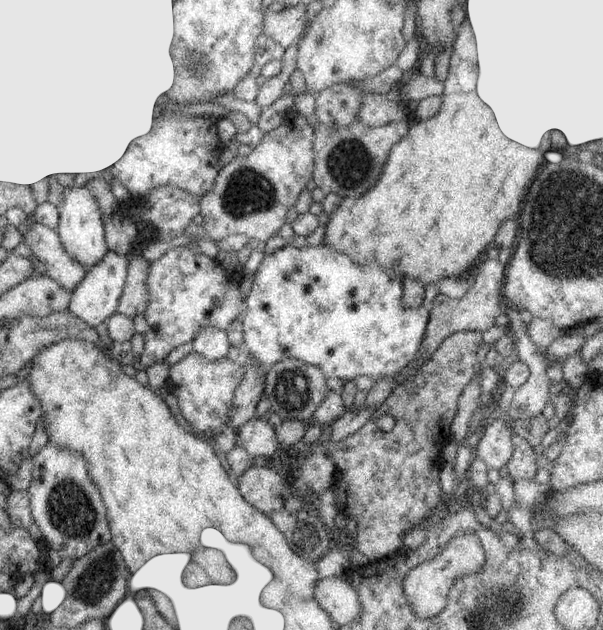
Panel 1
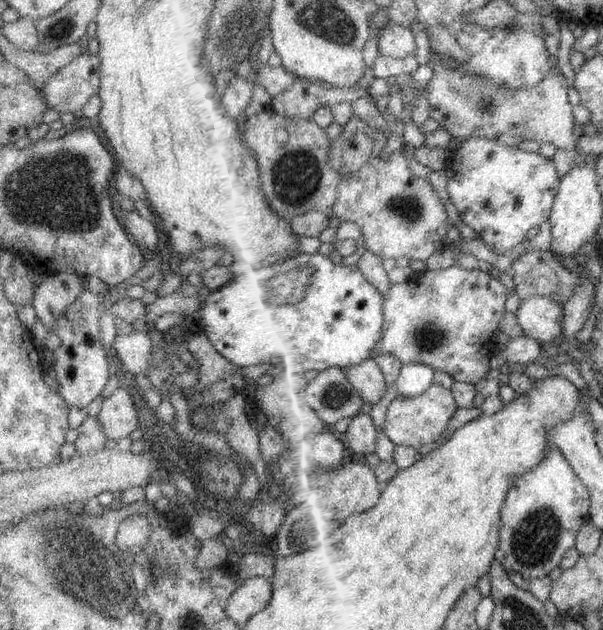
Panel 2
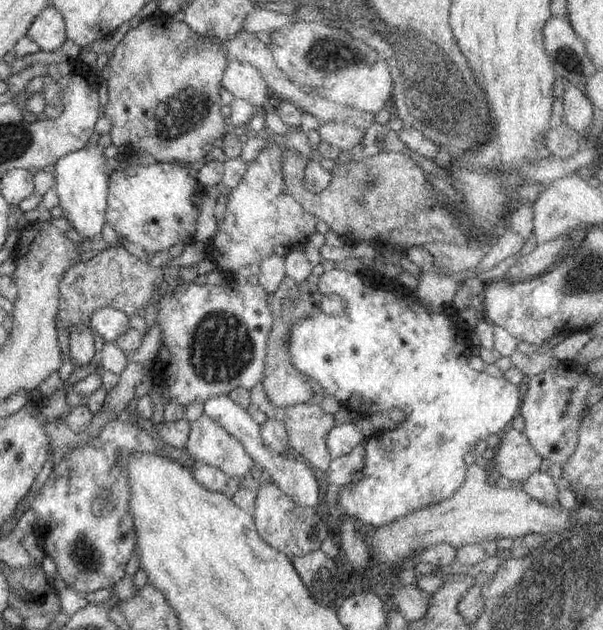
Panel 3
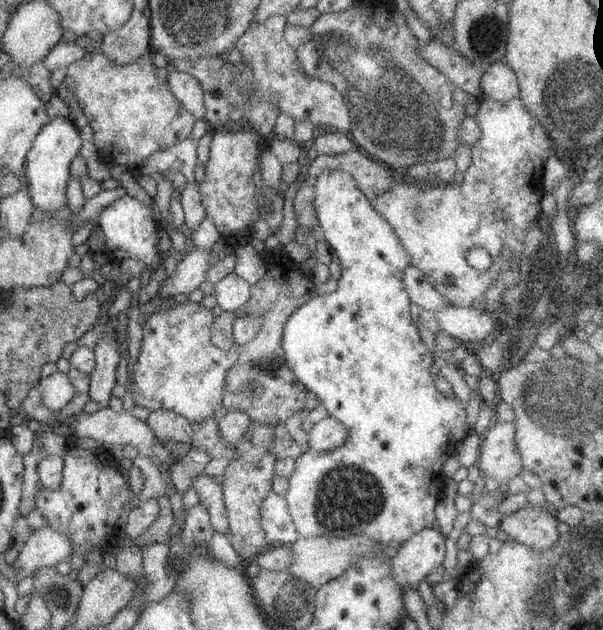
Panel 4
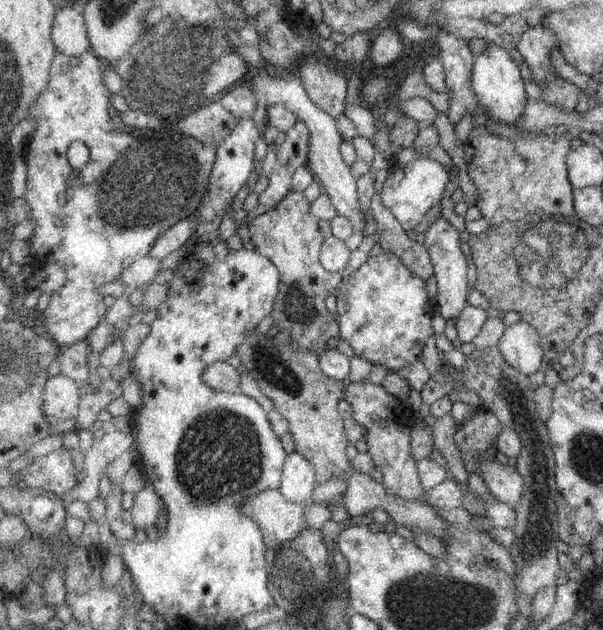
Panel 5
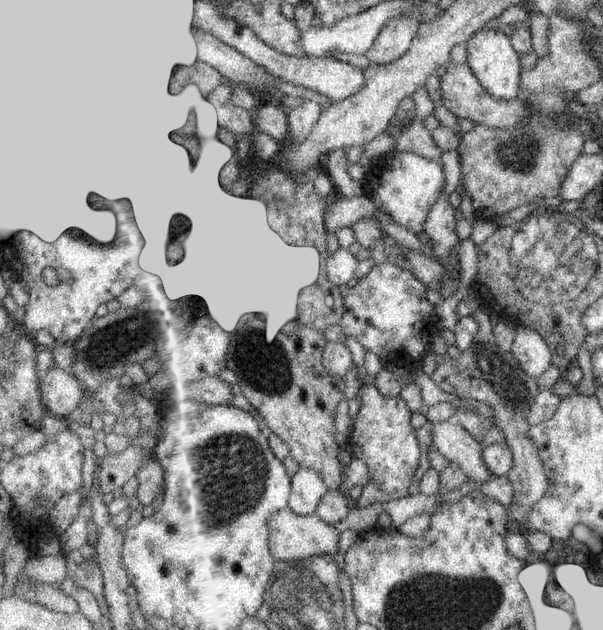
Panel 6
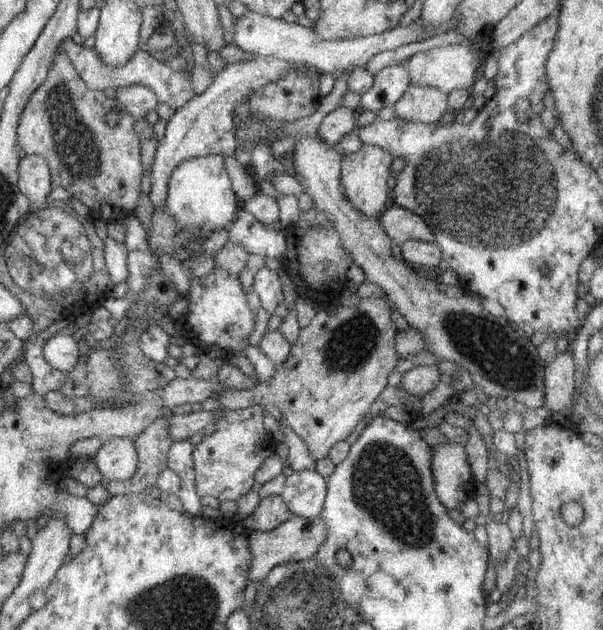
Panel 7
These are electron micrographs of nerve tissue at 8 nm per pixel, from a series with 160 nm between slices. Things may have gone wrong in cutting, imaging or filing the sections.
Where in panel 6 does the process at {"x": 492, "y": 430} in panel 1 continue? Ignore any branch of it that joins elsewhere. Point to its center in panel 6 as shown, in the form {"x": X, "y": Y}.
{"x": 61, "y": 392}

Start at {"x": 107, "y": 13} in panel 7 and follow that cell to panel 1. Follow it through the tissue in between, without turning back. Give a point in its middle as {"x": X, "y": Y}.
{"x": 82, "y": 229}

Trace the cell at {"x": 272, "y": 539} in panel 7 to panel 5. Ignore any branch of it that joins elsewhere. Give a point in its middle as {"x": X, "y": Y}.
{"x": 279, "y": 521}

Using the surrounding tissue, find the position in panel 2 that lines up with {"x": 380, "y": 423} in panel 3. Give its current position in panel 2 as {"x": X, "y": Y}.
{"x": 260, "y": 378}

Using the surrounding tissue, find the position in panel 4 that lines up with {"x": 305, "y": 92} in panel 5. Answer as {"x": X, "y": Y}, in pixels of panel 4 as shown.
{"x": 265, "y": 128}

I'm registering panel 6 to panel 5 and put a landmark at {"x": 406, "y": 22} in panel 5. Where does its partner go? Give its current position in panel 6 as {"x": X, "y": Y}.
{"x": 406, "y": 23}

